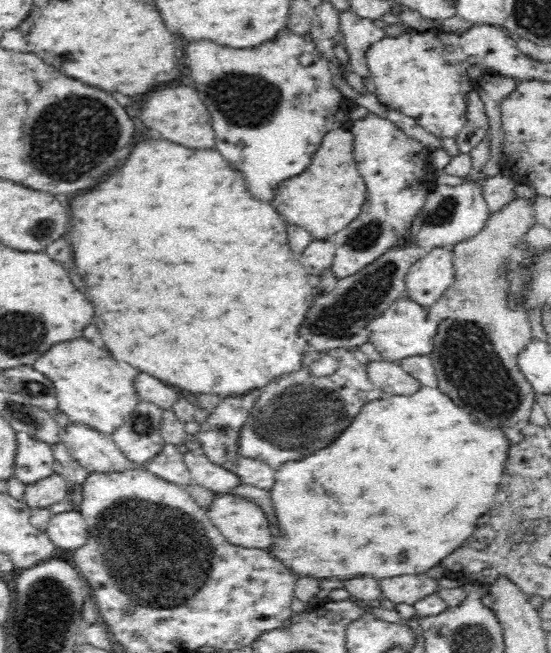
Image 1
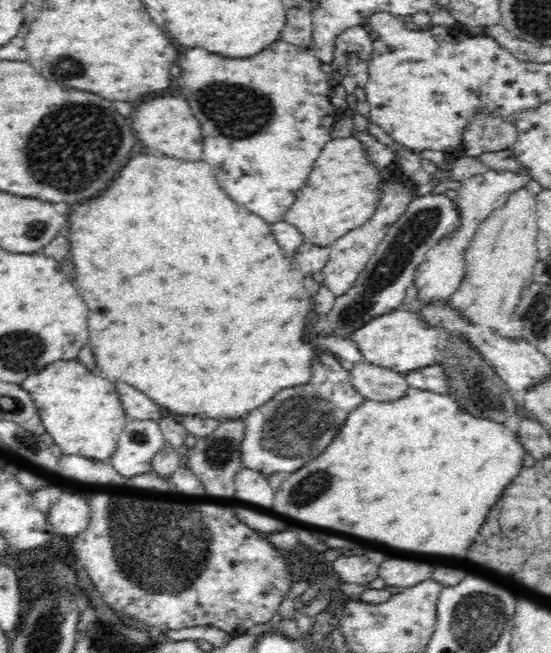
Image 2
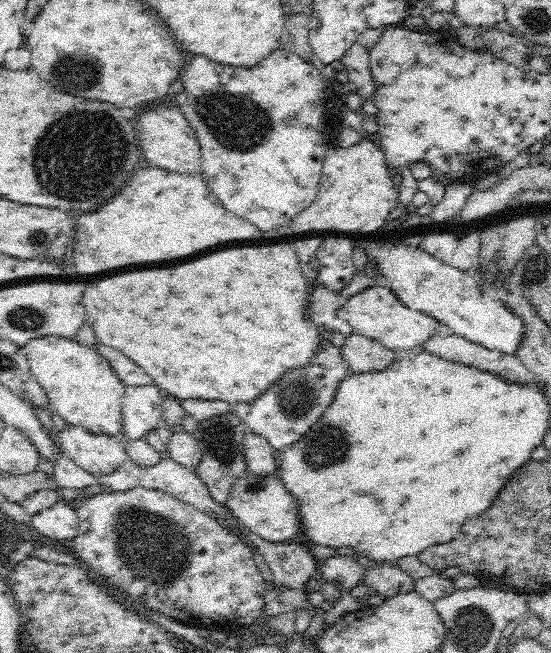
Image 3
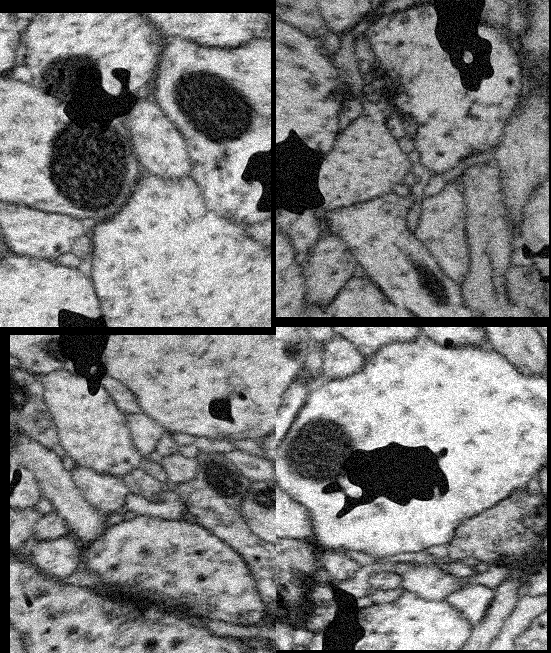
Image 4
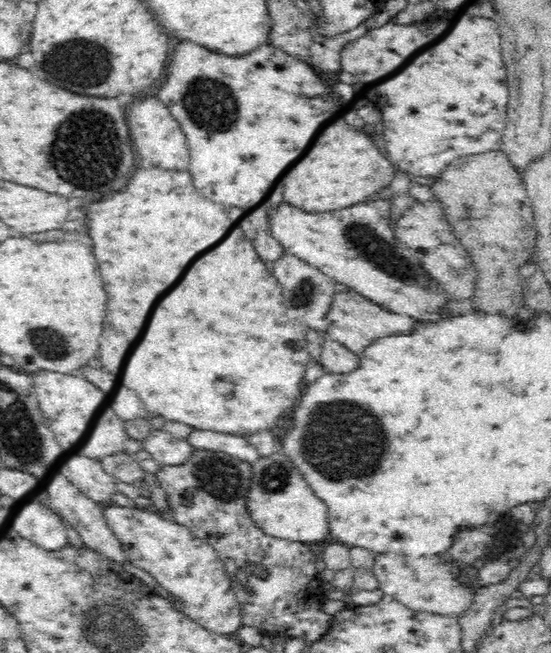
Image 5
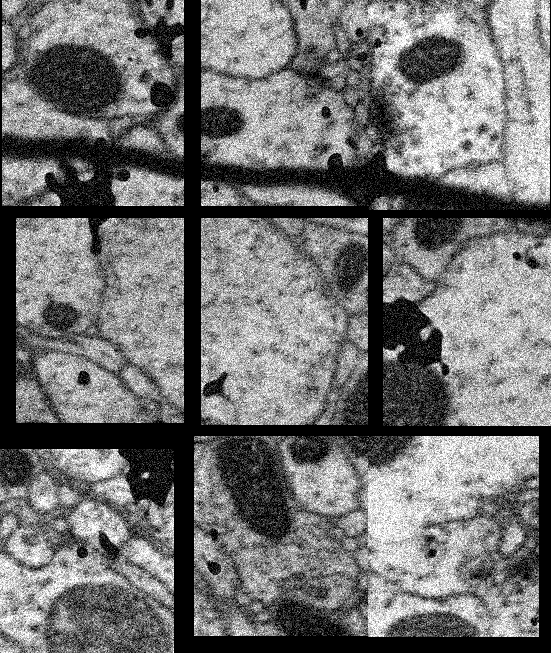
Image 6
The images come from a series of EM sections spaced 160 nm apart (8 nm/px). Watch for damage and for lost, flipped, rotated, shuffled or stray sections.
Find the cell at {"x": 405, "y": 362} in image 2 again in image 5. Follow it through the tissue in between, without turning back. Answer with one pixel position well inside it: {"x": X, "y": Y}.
{"x": 355, "y": 319}

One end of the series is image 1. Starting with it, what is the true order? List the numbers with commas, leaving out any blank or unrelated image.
1, 2, 3, 4, 5, 6

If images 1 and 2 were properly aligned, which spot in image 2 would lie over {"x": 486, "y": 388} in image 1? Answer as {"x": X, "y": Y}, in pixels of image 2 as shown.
{"x": 482, "y": 401}

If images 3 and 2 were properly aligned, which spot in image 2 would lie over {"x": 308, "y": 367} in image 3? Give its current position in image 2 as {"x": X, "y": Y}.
{"x": 307, "y": 392}

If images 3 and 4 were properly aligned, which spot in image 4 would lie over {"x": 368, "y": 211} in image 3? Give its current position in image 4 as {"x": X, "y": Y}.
{"x": 373, "y": 173}

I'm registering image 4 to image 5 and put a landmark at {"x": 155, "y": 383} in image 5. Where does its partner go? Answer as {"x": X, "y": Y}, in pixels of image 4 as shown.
{"x": 168, "y": 411}

